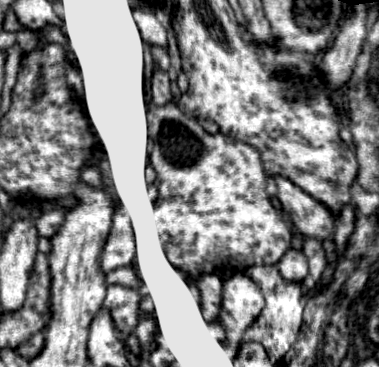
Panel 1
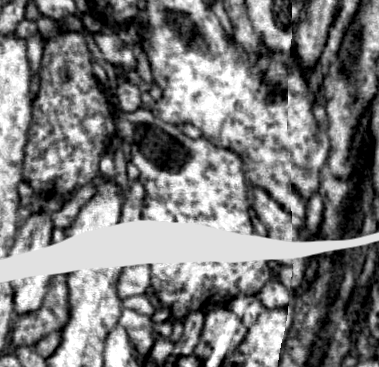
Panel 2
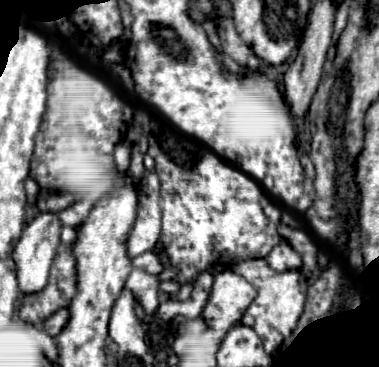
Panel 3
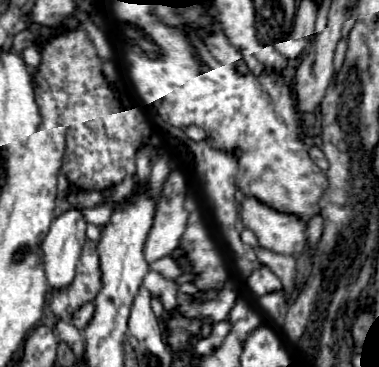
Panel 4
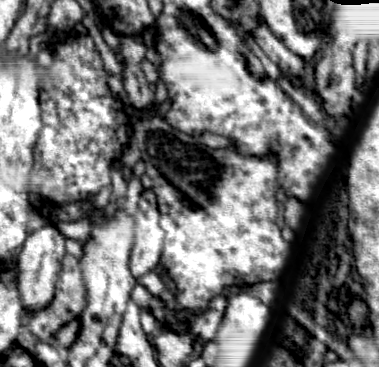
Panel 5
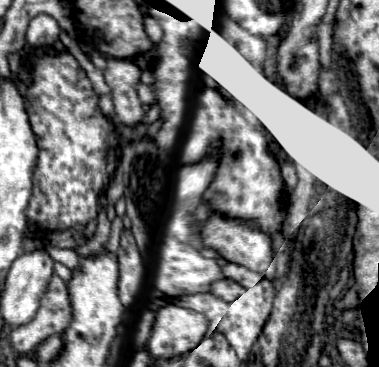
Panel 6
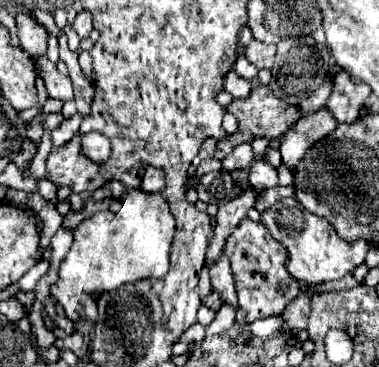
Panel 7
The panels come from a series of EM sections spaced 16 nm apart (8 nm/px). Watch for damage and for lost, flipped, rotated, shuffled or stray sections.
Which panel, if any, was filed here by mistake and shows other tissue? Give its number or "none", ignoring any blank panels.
7

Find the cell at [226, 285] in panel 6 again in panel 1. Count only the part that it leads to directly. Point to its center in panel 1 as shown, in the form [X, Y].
[294, 266]

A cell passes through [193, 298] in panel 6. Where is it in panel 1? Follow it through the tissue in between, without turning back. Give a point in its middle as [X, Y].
[282, 318]

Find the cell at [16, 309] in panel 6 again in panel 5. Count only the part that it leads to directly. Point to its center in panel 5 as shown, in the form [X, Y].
[39, 264]

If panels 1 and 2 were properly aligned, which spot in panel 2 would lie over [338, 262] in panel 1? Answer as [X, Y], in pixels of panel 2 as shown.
[319, 262]

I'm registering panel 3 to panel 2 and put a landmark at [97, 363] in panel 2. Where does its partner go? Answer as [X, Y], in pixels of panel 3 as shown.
[102, 333]

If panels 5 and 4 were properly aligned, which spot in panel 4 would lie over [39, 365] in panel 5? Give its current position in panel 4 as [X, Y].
[60, 345]

